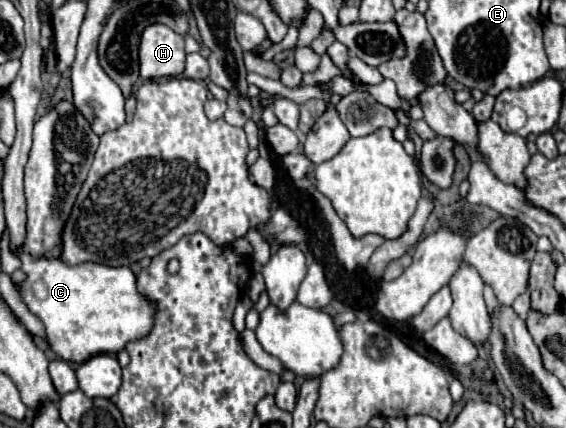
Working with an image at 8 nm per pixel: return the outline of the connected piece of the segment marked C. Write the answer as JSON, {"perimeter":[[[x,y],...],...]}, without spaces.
{"perimeter":[[[25,252],[17,256],[27,274],[19,292],[29,310],[43,320],[49,346],[63,360],[81,364],[97,354],[117,354],[127,342],[151,332],[157,306],[137,290],[137,278],[129,266],[113,268],[93,262],[67,266],[61,260],[35,260]]]}

